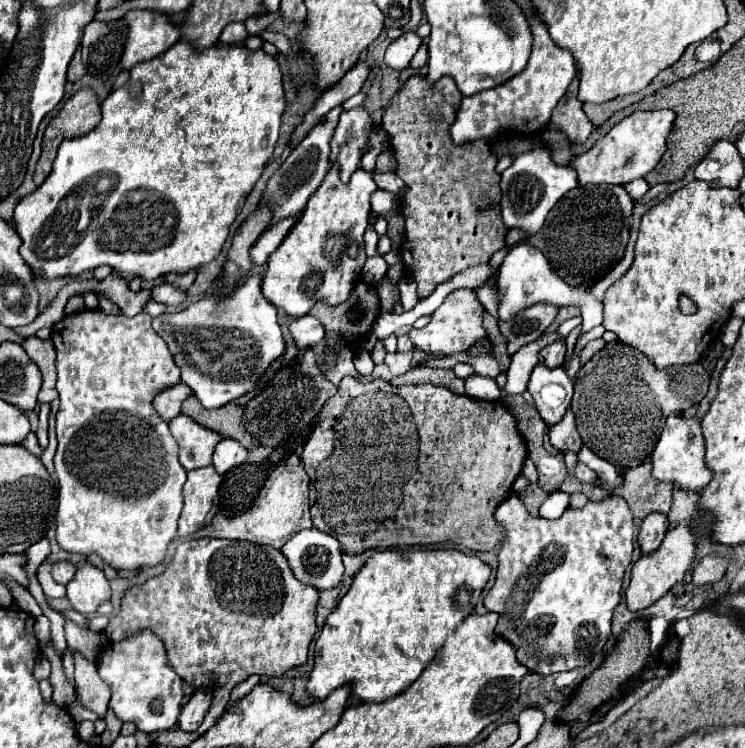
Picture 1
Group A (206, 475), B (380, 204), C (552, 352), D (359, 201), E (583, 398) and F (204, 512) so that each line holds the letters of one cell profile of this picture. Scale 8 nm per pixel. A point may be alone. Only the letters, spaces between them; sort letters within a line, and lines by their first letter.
A F
B
C
D
E

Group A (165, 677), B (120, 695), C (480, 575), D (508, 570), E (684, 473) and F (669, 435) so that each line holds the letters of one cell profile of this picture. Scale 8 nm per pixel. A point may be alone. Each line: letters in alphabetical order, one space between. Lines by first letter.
A B
C
D
E F

